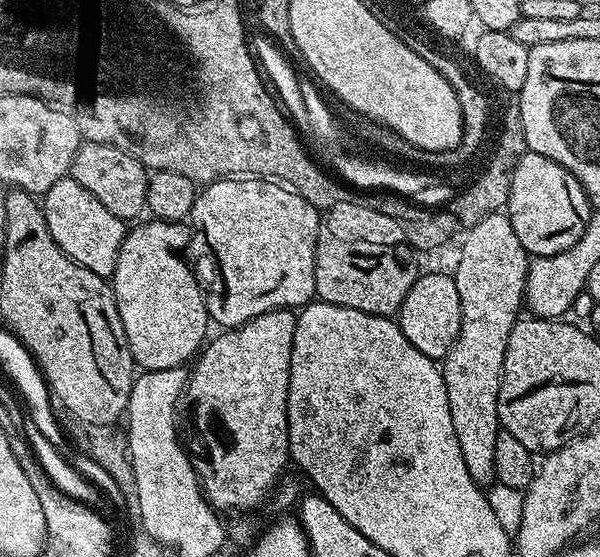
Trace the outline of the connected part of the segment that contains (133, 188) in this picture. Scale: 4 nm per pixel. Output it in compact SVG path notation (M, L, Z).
M83 142L72 161L68 175L84 185L84 189L88 189L88 193L92 193L96 201L101 201L108 210L116 213L116 217L124 221L137 220L137 215L146 211L150 180L147 167L116 145Z

